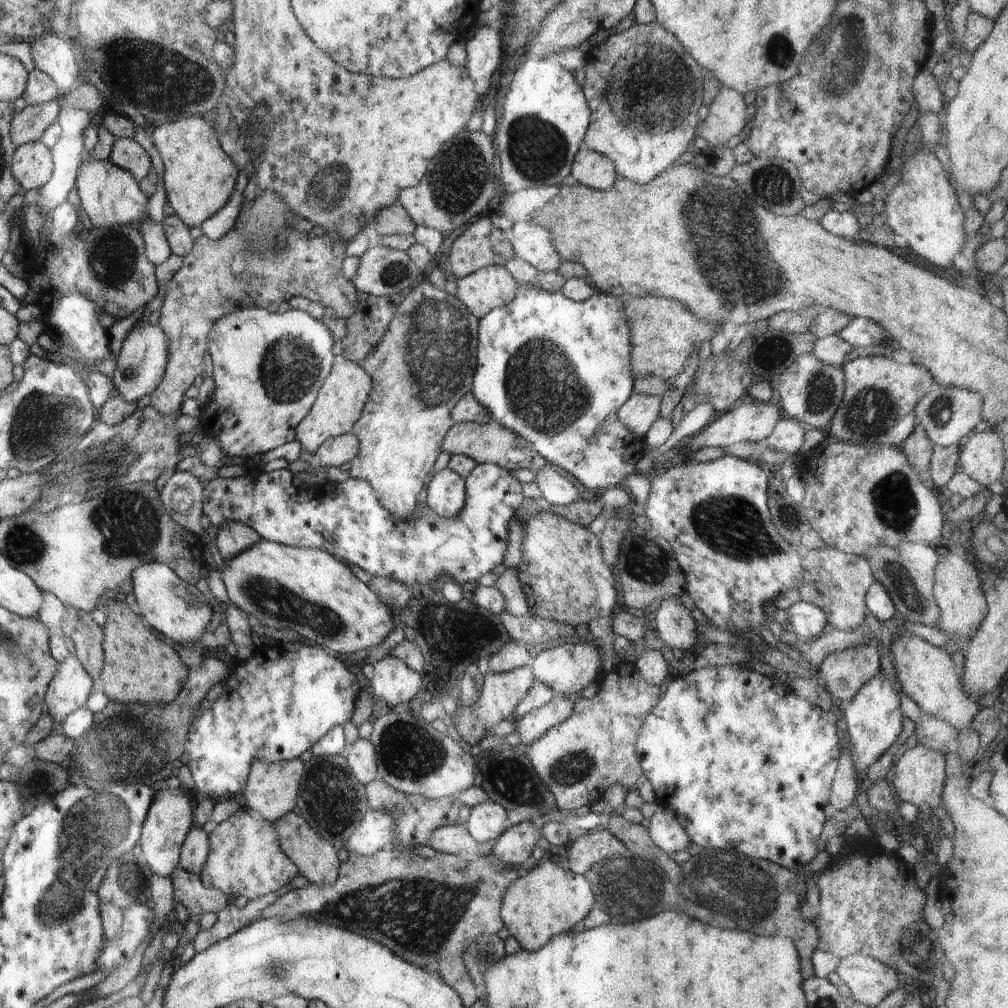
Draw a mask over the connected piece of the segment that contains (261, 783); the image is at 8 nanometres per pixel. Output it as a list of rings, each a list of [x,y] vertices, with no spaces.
[[[301,759],[274,764],[264,762],[264,760],[255,760],[250,768],[243,792],[248,808],[252,808],[257,815],[264,816],[265,820],[272,822],[283,819],[285,815],[292,812],[297,802],[297,785],[303,775],[303,764]]]

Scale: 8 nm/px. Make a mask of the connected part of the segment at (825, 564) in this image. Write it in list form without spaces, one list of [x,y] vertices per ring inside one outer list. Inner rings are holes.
[[[824,546],[816,550],[807,550],[802,557],[804,568],[804,584],[814,582],[816,590],[822,595],[822,610],[826,616],[828,627],[853,632],[865,626],[867,607],[865,597],[871,585],[875,582],[872,568],[865,554],[860,556],[845,554],[836,548]]]

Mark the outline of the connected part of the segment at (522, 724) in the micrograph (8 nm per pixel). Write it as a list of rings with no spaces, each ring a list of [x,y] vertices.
[[[555,693],[548,704],[528,712],[528,715],[516,723],[517,729],[515,731],[520,734],[520,744],[528,748],[540,739],[540,736],[544,736],[550,728],[567,720],[573,714],[573,709],[574,698]]]

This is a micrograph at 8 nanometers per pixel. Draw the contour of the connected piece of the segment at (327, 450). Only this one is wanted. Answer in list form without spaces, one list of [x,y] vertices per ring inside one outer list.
[[[353,433],[328,438],[315,453],[320,458],[322,467],[341,467],[352,462],[359,451],[358,438]]]

